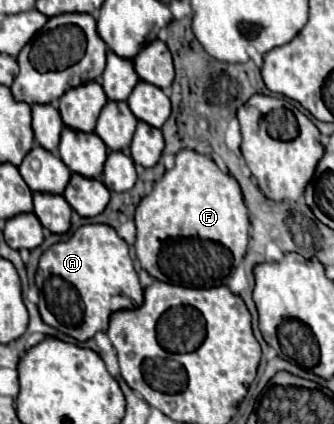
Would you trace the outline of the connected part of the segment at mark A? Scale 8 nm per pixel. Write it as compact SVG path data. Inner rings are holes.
M105 224L81 226L71 240L51 246L39 260L35 284L43 292L47 310L55 318L53 328L75 342L87 342L97 332L105 332L113 312L133 310L143 304L143 290L129 256L129 246Z

